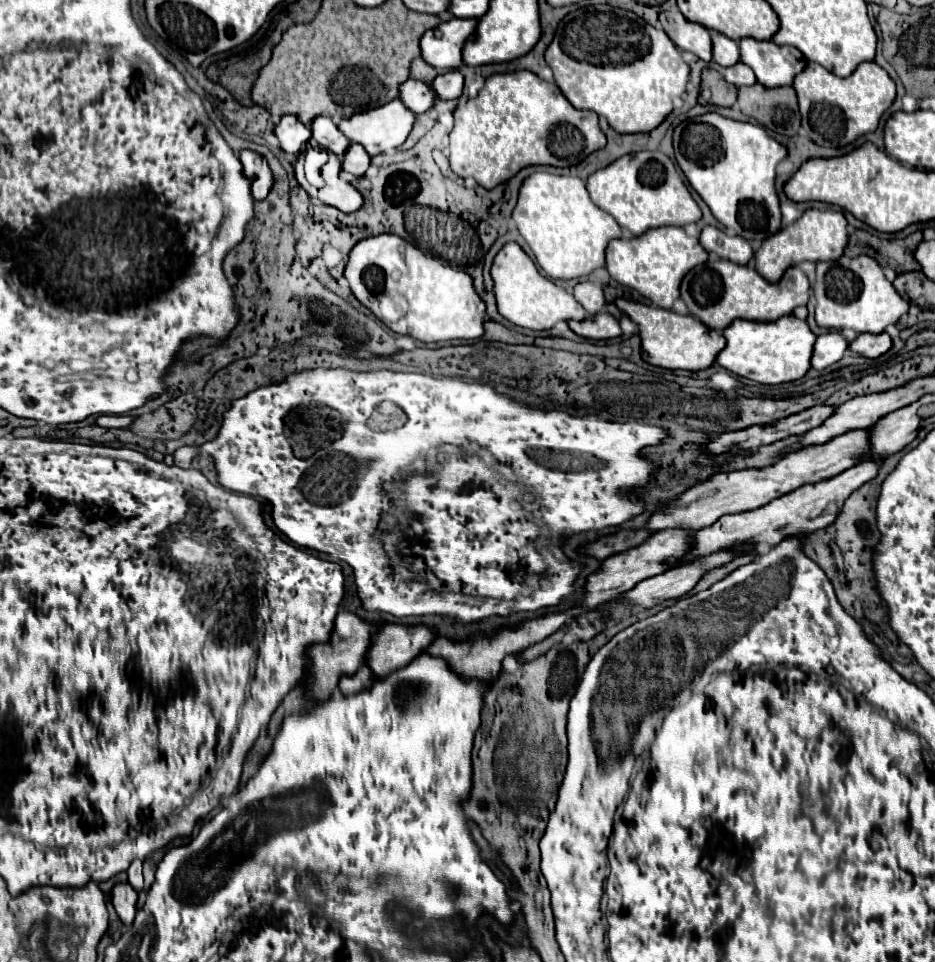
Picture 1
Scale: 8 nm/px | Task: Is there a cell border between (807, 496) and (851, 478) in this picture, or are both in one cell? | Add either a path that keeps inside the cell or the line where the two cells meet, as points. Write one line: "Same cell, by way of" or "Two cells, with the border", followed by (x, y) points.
Same cell, by way of (829, 489)

